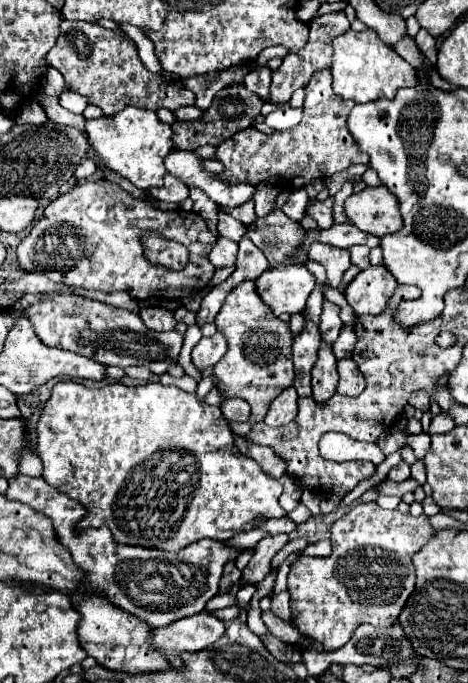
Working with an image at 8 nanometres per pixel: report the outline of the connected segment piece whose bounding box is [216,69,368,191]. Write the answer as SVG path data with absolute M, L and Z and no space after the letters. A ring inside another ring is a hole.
M330 69L314 73L310 83L306 85L304 117L294 129L264 135L256 127L250 127L216 147L216 157L226 167L226 171L220 173L220 179L228 183L250 183L250 185L264 181L272 183L276 189L294 191L306 187L312 179L330 177L350 165L356 163L368 165L366 153L358 149L356 141L352 139L346 127L348 113L354 105L356 105L354 101L344 101L334 93Z

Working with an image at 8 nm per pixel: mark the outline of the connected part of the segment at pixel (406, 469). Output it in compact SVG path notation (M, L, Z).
M400 463L400 465L396 465L396 467L392 467L390 469L390 473L388 473L388 479L392 479L392 481L406 481L410 477L410 465L408 463Z

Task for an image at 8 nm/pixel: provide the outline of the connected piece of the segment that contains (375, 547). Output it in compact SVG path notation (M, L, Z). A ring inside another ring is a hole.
M376 501L350 509L332 525L334 549L330 557L300 555L290 565L288 589L296 629L322 643L326 651L336 651L350 641L358 625L392 625L414 591L416 575L410 557L434 535L436 529L426 515L412 517L402 515L398 509L386 511Z

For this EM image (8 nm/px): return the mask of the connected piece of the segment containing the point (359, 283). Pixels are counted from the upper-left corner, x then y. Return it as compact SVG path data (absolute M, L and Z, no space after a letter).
M376 265L360 271L346 287L344 297L356 315L378 315L382 309L386 309L396 287L398 283L394 281L392 273L386 267Z

